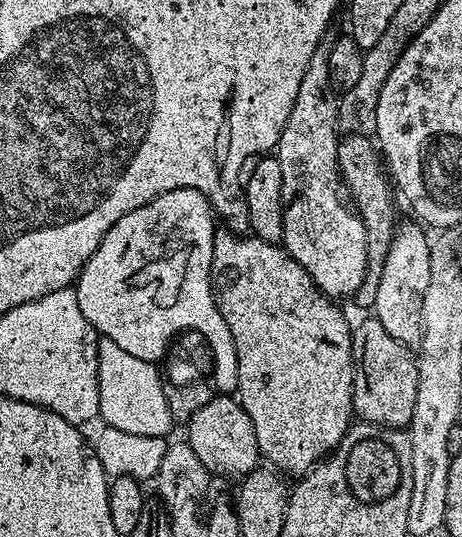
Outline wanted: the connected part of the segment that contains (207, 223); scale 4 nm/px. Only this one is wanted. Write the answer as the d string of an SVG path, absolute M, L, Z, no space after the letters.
M192 188L169 190L153 198L153 202L125 214L107 231L105 238L101 238L101 246L93 250L89 262L85 262L79 271L79 278L73 287L81 314L85 314L96 333L104 340L117 342L121 350L142 360L162 361L168 355L166 352L171 339L178 332L200 332L215 355L214 387L220 393L231 394L239 386L237 350L233 346L229 326L225 326L225 318L221 318L219 307L215 304L211 263L216 227L217 217L205 194Z

